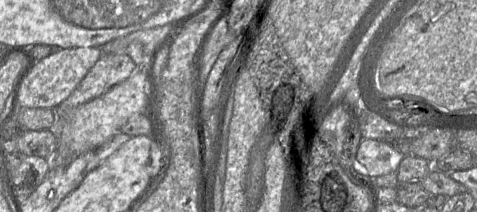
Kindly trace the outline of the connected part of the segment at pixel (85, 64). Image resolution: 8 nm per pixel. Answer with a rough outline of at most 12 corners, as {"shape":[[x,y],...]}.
{"shape":[[63,49],[39,60],[16,107],[57,108],[102,54]]}

